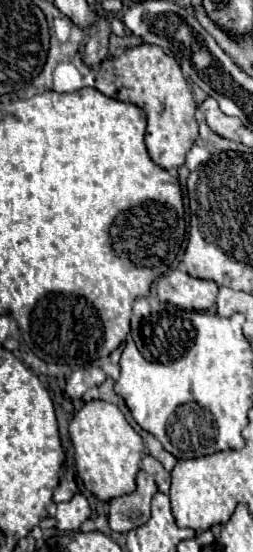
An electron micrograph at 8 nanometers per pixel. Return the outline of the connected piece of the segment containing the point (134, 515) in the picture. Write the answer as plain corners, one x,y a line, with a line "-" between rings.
147,472
137,474
137,490
129,496
113,498
109,502
109,526
115,532
129,532
149,520
149,502
157,492
155,480

